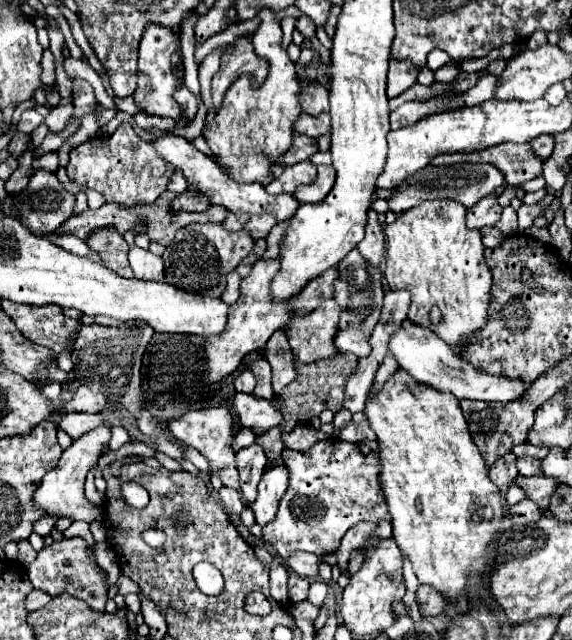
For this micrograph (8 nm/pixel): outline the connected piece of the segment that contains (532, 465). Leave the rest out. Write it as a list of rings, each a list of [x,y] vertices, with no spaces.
[[[524,456],[524,458],[518,458],[516,466],[518,466],[518,472],[520,472],[522,476],[532,476],[532,474],[538,474],[538,470],[540,470],[540,460],[530,458],[530,456]]]

